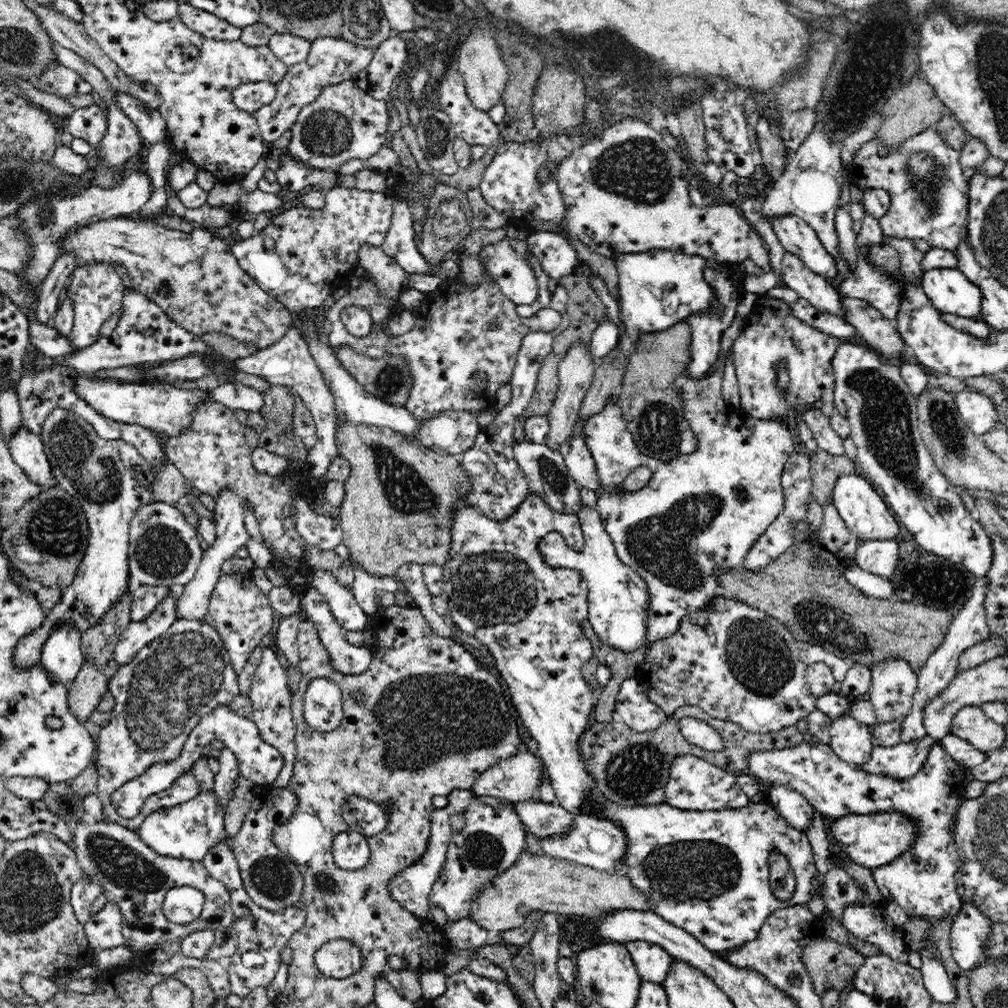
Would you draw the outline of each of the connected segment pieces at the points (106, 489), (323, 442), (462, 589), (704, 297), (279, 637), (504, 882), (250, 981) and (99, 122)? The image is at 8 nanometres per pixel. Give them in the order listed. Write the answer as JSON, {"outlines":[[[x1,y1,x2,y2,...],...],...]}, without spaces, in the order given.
{"outlines":[[[66,407,56,408,43,424,43,435,41,440,48,460,51,461,51,471,58,486,68,491,80,504,84,514,87,516,89,526,89,541,83,562,79,564,75,574,75,580,63,590,60,602,46,610,44,621,40,626,22,636,12,648,12,666,19,670,31,670,35,664,41,662,41,652,48,638,54,630,60,626,70,626,84,633,90,632,104,614,112,610,122,596,128,594,131,586,129,572,129,532,130,523,136,510,144,504,153,503,153,482,155,473,151,466,142,458,138,450,134,449,124,440,103,440,98,437,94,427,86,422,82,416,74,413]],[[291,326,286,335,276,344,272,344,266,349,260,349,256,354,245,356,240,360,236,359,234,362,237,368,245,374,260,376,270,385,288,386,297,392,297,396,301,398,301,401,311,412,317,427,317,442,309,450,306,462,315,476,320,476,328,468,329,462,340,455,336,445,337,426,336,422,333,422,335,416,333,416,332,394,329,394,324,377,320,372,317,372,316,362,313,360,307,342,304,341,300,331]],[[530,492,526,499,523,500,518,510,504,522,496,522,494,519,488,518,488,516,482,514,477,507,472,505,470,501,468,504,461,504,458,502,458,510,456,510,456,516,454,518,454,526,451,528,451,550,448,551,446,562,441,566,444,571,444,585,441,596,446,602,448,602,448,613,451,615,453,622,460,628,460,630,474,636,488,647,490,654,494,659,494,666,496,666,496,672,503,678,503,681,508,685,507,692,510,693,513,707,516,708,520,720,528,735,531,736,539,744,539,755,543,760,544,770,549,775,550,784,552,784,553,791,555,792,556,804,561,808,568,810,573,816,584,815,582,810,592,807,590,816,594,816,595,804,598,800,598,793,596,782,592,774,587,771,587,765,582,759,579,749,579,738,583,735,583,732,590,725,590,716,593,711,593,707,596,701,596,692,592,691,592,685,588,684,588,681,582,676,582,667,585,662,593,658,593,645,589,638,583,633,580,622,588,616,589,600,587,597,588,586,586,580,583,578,582,573,578,569,568,568,552,568,550,564,547,564,546,559,540,551,540,540,543,536,546,536,550,532,557,532,561,534,568,547,580,552,585,547,585,538,579,518,577,515,568,514,555,514,552,510,549,510,548,504,546,504,538,495]],[[656,249,617,255,614,259,619,276,620,300,617,304,620,308,620,322,626,329,626,337,635,348,643,335,667,330,694,315,719,310,719,294,704,278,706,259,703,256]],[[300,611,286,615,278,622,276,632,275,649,286,656,290,665,299,669,299,646,297,643,298,626,302,624,302,615]],[[522,852,519,862,498,876,492,886,484,887,479,896,473,915,468,918,493,935,507,931,511,926,519,928,533,910,601,918,616,911,654,910,650,897,636,888,628,876,599,871,565,858,543,854,532,856,527,852]],[[252,903,248,908,249,916,246,919,233,923,239,938,236,952,230,957,230,964,227,968,231,993,244,998,254,988,263,984,268,987,279,971,282,964,282,950,286,948,290,937,304,927,306,922,305,910,295,906,286,906,280,913,272,913,265,908]],[[98,102,84,108,76,108,66,118,66,125,63,127,72,134,74,138,82,138,90,143,92,148,98,147,106,134,108,128,108,117,106,110]]]}

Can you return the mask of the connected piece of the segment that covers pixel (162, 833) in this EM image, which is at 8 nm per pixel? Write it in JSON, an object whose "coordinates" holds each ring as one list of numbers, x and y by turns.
{"coordinates":[[198,792,196,797,183,804,152,812,136,832,142,842,161,856,202,861,227,838,224,817,224,808,216,792]]}

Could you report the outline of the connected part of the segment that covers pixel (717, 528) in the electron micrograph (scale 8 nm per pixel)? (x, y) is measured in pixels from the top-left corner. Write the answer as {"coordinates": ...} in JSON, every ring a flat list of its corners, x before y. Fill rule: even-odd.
{"coordinates":[[746,292,740,300,736,319,732,320,732,326,722,334,721,361,710,375,704,379,689,379,680,390,685,425,697,435,698,446,694,452,676,456,668,462,641,454,627,429,620,407,614,402,609,402,587,422,587,442,604,485,604,492,596,494,595,509,603,520,619,559,641,576,649,593,647,630,643,645,646,648,674,634,684,617,714,608,714,600,718,598,721,588,721,582,717,580,718,572,739,571,752,545,784,508,786,498,781,476,786,461,794,453,790,432,782,426,780,419,766,421,751,417,742,409,726,404,722,397,725,356,741,336,741,325,751,314,757,298,757,294],[637,465,646,465,652,471,648,484,639,491,627,494,618,495,613,492,615,486,622,484,625,476],[740,488,746,492,746,498,737,498,733,494]]}

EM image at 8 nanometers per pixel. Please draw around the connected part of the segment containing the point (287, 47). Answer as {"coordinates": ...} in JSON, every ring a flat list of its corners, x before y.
{"coordinates":[[275,32,270,37,268,45,276,58,280,59,286,67,291,67,308,58,311,43,294,35]]}

